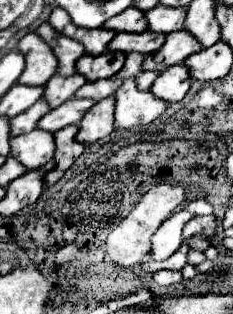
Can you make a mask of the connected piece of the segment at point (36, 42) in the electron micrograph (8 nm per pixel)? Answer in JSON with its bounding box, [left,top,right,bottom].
[19,33,57,85]

